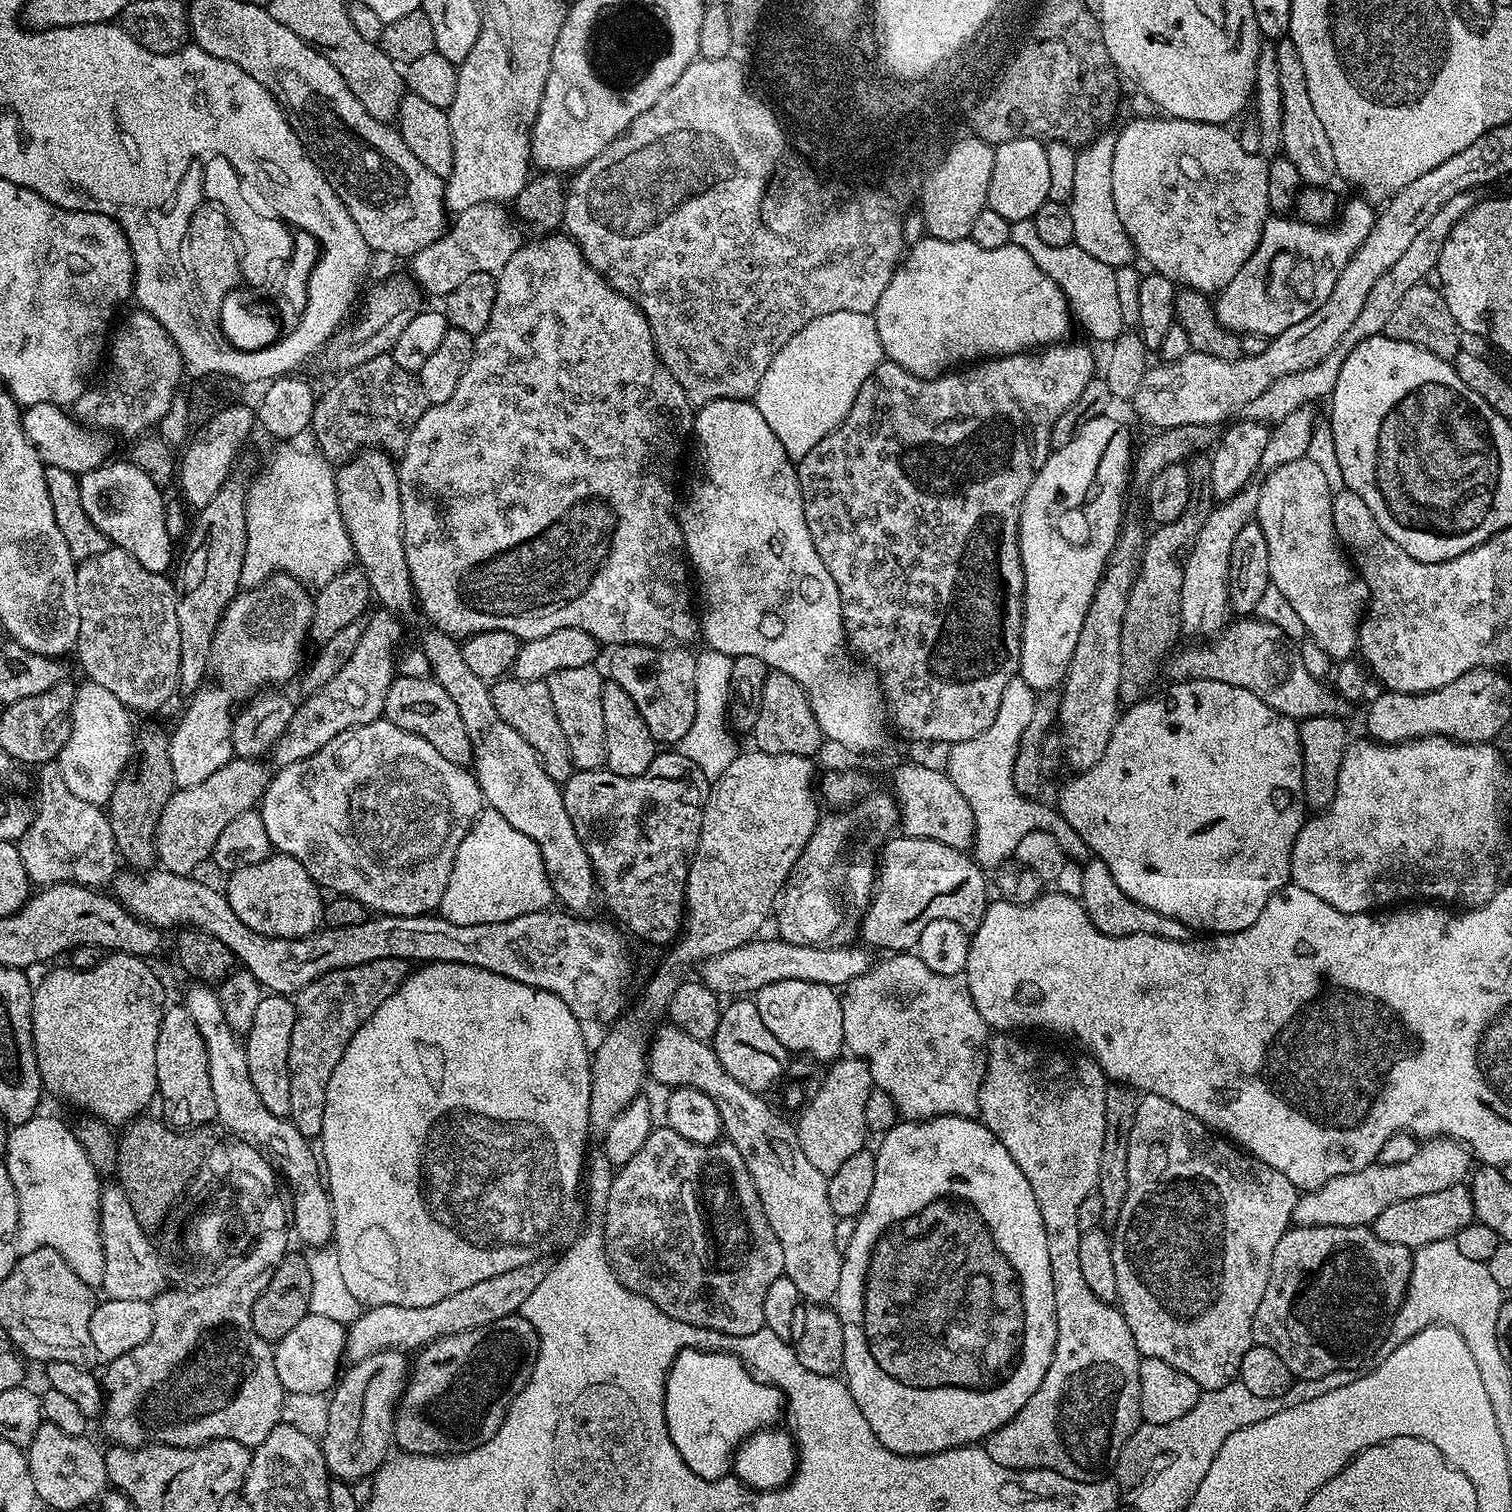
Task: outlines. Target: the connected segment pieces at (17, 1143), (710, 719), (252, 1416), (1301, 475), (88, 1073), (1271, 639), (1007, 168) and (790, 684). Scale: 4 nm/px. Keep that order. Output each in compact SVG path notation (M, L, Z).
M31 1116L9 1131L6 1163L18 1198L17 1253L39 1248L58 1250L66 1266L70 1266L88 1288L103 1289L106 1260L100 1237L102 1180L86 1150L82 1150L78 1138L74 1138L71 1127L56 1116Z
M711 650L697 651L695 653L696 669L694 670L694 682L696 683L696 713L694 714L694 726L686 730L681 738L678 750L690 762L694 762L709 778L715 778L734 762L738 754L736 748L737 737L730 727L728 719L728 702L730 699L730 666L733 657L713 652Z
M229 1267L219 1278L213 1279L199 1287L172 1286L160 1293L151 1301L154 1314L154 1326L150 1330L150 1338L142 1342L142 1346L134 1346L132 1352L122 1354L118 1358L107 1361L104 1376L102 1372L102 1387L104 1389L104 1432L112 1439L113 1445L121 1448L143 1448L145 1444L165 1444L179 1448L196 1448L200 1444L209 1444L211 1440L233 1440L242 1442L250 1450L266 1442L266 1434L274 1430L281 1423L283 1400L286 1395L282 1382L278 1382L278 1374L274 1370L274 1348L269 1341L263 1340L254 1330L252 1321L252 1307L257 1298L266 1290L268 1280L261 1282L246 1282L246 1276L232 1276L234 1270Z
M1310 459L1295 460L1294 462L1286 462L1282 466L1278 466L1274 471L1267 473L1263 477L1260 484L1260 493L1258 494L1258 504L1256 506L1255 523L1259 524L1262 534L1266 536L1266 550L1270 552L1270 581L1271 587L1282 590L1282 594L1286 597L1286 602L1290 602L1290 606L1294 606L1294 614L1298 614L1298 618L1302 618L1302 626L1305 633L1332 659L1332 662L1339 662L1349 659L1357 651L1358 641L1360 639L1360 621L1366 611L1368 602L1368 587L1366 582L1354 575L1353 565L1350 563L1349 557L1346 555L1341 543L1336 538L1334 530L1334 518L1332 517L1332 497L1333 493L1330 486L1326 486L1326 477L1322 475L1322 469L1314 466L1314 462Z
M112 952L105 960L97 962L93 968L56 968L41 978L32 990L32 1041L34 1054L40 1071L40 1083L45 1093L53 1092L60 1100L80 1108L81 1113L90 1116L99 1116L113 1126L123 1125L133 1118L139 1117L144 1107L157 1095L156 1090L156 1063L154 1050L158 1046L158 1030L164 1017L166 1001L164 1001L164 984L156 977L156 972L151 968L149 961L143 956L131 956L125 952Z
M1236 618L1224 631L1207 642L1196 642L1193 648L1173 651L1167 657L1168 672L1173 681L1213 680L1230 682L1250 690L1266 706L1299 722L1307 716L1340 716L1342 701L1331 687L1312 676L1304 660L1295 652L1293 641L1278 626L1259 618Z
M1018 138L1010 142L995 145L994 170L990 170L990 188L988 190L988 208L1002 214L1007 220L1031 220L1032 215L1048 200L1050 188L1050 166L1046 163L1046 144L1034 138Z
M775 670L769 671L766 686L762 686L762 706L758 706L758 722L754 722L750 736L756 739L755 747L766 754L798 754L812 758L826 744L824 731L818 726L818 718L814 718L814 710L802 686L798 686L790 674Z

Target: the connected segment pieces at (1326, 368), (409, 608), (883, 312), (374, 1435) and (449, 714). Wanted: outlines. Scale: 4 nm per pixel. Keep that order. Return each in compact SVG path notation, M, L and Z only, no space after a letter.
M1475 191L1454 194L1454 198L1450 198L1450 202L1446 202L1446 206L1442 206L1442 210L1438 210L1438 214L1434 214L1434 218L1430 218L1430 222L1422 226L1422 230L1418 230L1414 242L1410 242L1402 258L1398 258L1398 262L1394 262L1394 266L1390 266L1390 270L1386 270L1386 274L1382 274L1382 278L1374 282L1374 290L1370 290L1366 298L1366 306L1362 306L1362 312L1358 314L1358 318L1354 318L1354 324L1346 330L1346 334L1338 344L1312 368L1286 374L1286 378L1278 378L1278 382L1262 390L1258 398L1254 398L1247 404L1247 419L1267 422L1269 425L1277 424L1282 418L1286 418L1286 414L1301 408L1304 404L1317 402L1316 400L1322 399L1323 396L1324 399L1331 397L1334 386L1338 382L1338 370L1342 370L1342 362L1347 358L1348 351L1358 346L1358 342L1383 333L1386 322L1390 322L1390 314L1394 314L1394 306L1402 302L1402 294L1406 294L1410 286L1421 283L1427 277L1424 275L1427 272L1429 275L1435 269L1450 230L1477 202L1478 196Z
M370 448L341 463L339 468L335 480L342 522L348 531L355 559L372 587L375 603L380 603L377 605L383 611L391 612L397 618L417 615L418 605L404 557L400 478L393 457L378 448Z
M925 235L923 239L918 241L913 248L911 245L907 249L902 263L890 278L890 286L886 286L886 290L882 290L882 298L878 298L878 306L874 315L878 326L878 338L882 342L887 359L893 360L910 374L931 378L942 376L945 372L955 369L965 362L983 362L998 356L1013 356L1019 352L1035 349L1037 346L1059 344L1067 337L1064 335L1067 334L1068 327L1073 327L1074 324L1072 310L1068 307L1068 299L1064 297L1062 290L1053 280L1046 278L1046 274L1042 274L1042 270L1038 270L1034 258L1030 258L1030 254L1026 254L1026 250L1022 250L1014 243L998 246L998 250L982 250L982 246L978 246L970 239L946 242L929 235Z
M387 1348L381 1352L370 1354L362 1360L357 1360L351 1365L352 1369L345 1371L339 1377L338 1383L331 1389L329 1399L329 1421L325 1436L322 1439L324 1461L329 1473L335 1479L357 1482L367 1481L375 1476L385 1460L389 1459L390 1451L394 1444L392 1431L396 1421L396 1406L400 1403L400 1395L404 1393L404 1386L408 1382L410 1360L407 1360L403 1351Z
M397 675L386 694L383 719L394 726L402 726L402 730L410 730L410 734L418 734L446 758L446 762L454 762L461 766L472 763L472 747L470 734L466 734L466 726L462 722L462 714L458 714L458 706L454 706L450 694L438 686L438 682L428 676L422 678L406 678Z

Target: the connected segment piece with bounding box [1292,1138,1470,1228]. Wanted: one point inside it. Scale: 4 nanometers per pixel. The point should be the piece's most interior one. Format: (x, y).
(1354, 1200)

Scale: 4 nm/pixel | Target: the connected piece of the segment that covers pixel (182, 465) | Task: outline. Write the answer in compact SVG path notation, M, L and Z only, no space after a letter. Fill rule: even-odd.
M237 402L214 414L210 422L199 425L197 432L200 433L196 432L187 441L183 449L184 456L182 452L178 460L178 485L180 484L180 492L184 495L180 496L189 509L203 510L206 502L210 502L210 498L214 498L214 494L222 490L222 486L233 475L232 467L236 464L240 447L247 442L252 427L255 429L257 424L253 409L248 409L243 402Z

